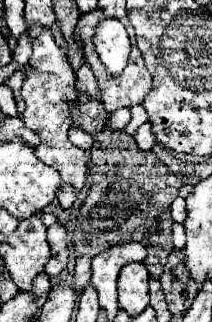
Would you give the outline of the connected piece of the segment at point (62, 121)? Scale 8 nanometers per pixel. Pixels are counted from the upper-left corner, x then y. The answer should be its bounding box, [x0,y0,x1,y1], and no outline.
[22,28,88,194]

